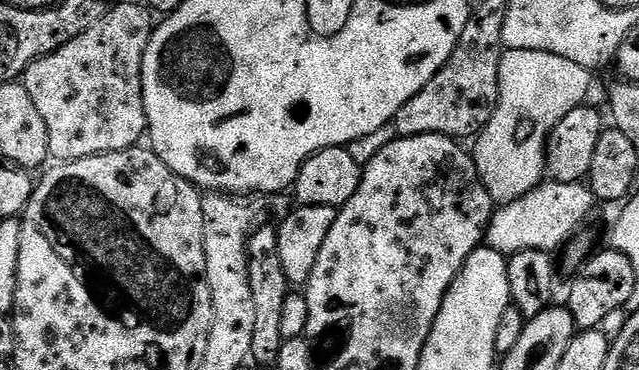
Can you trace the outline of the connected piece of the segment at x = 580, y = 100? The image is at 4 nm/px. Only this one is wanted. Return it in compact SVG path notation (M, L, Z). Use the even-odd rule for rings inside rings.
M506 50L499 65L499 101L491 121L476 136L477 148L472 148L473 163L477 166L479 177L493 198L494 204L502 205L519 201L527 193L531 193L546 178L545 145L549 135L571 113L571 109L582 106L589 95L589 79L591 72L586 67L575 65L575 61L567 61L563 57L555 57L555 53L539 53L538 51Z

